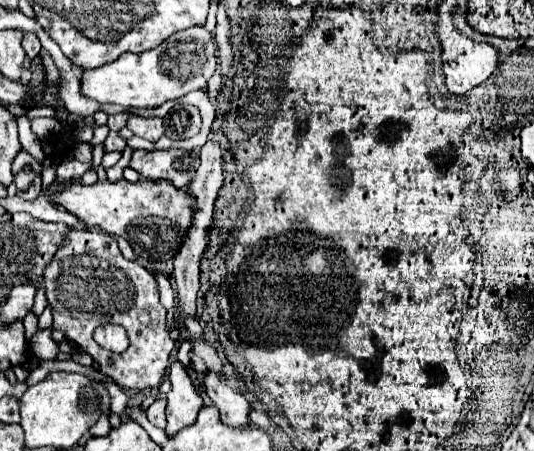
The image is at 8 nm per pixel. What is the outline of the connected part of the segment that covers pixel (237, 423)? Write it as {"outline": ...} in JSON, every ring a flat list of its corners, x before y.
{"outline":[[209,372,203,384,207,388,207,396,211,398,213,406,219,410,223,424,231,428,253,428,249,420,251,402,243,394,223,384,215,372]]}

